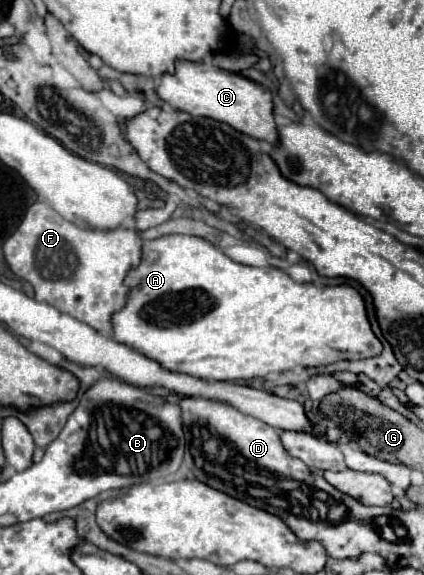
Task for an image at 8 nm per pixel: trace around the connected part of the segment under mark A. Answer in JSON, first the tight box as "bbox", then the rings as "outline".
{"bbox":[111,234,381,382],"outline":[[[169,234],[169,236],[155,238],[155,240],[145,240],[143,246],[141,246],[141,262],[133,270],[129,270],[129,274],[125,278],[125,286],[129,288],[125,306],[111,316],[113,340],[119,342],[119,344],[127,344],[129,348],[141,352],[143,356],[159,362],[165,370],[189,374],[193,378],[201,378],[201,380],[207,380],[207,382],[251,380],[251,378],[261,378],[269,372],[287,372],[295,366],[317,368],[317,366],[333,364],[337,360],[359,360],[359,358],[371,358],[371,356],[381,354],[381,342],[371,332],[371,324],[369,324],[367,314],[365,314],[365,302],[355,288],[351,288],[351,286],[323,286],[323,288],[319,288],[315,284],[297,284],[285,272],[281,272],[273,266],[253,268],[253,266],[237,264],[223,250],[215,248],[213,244],[209,244],[207,240],[197,238],[197,236]]]}

